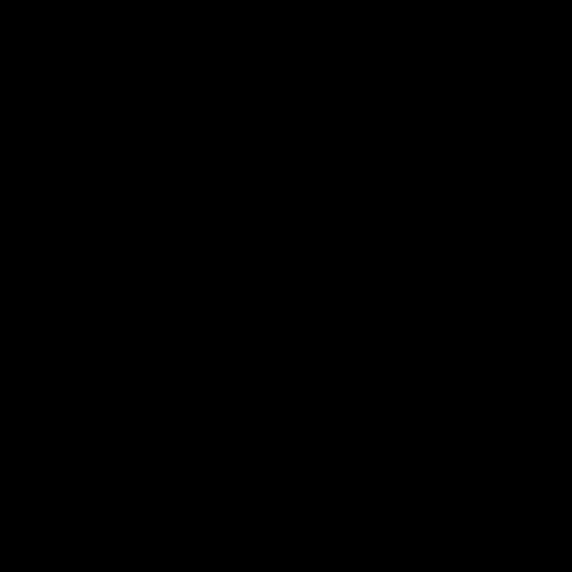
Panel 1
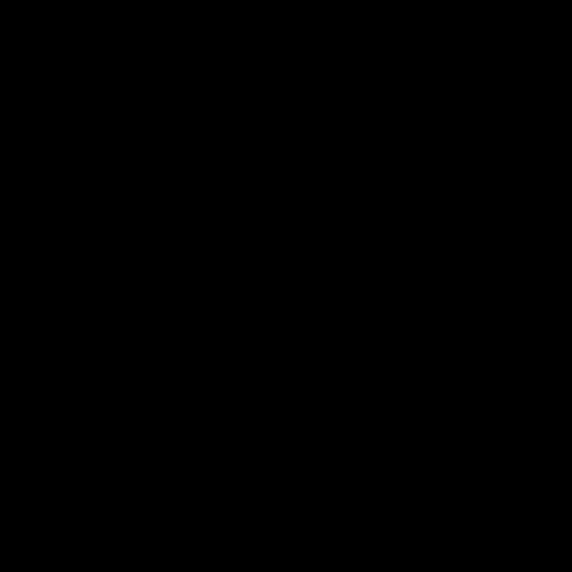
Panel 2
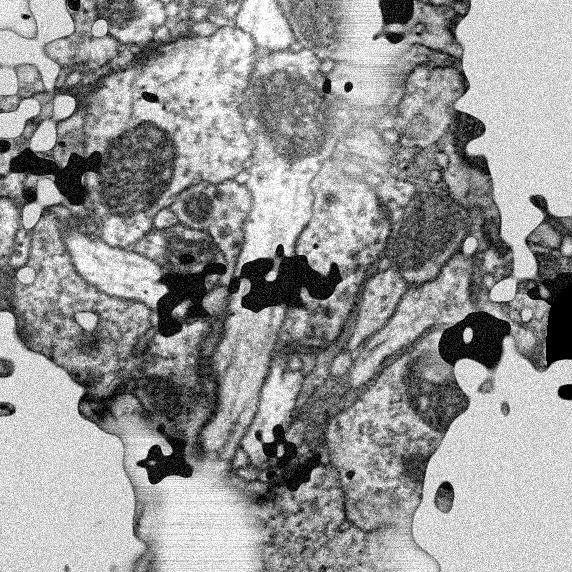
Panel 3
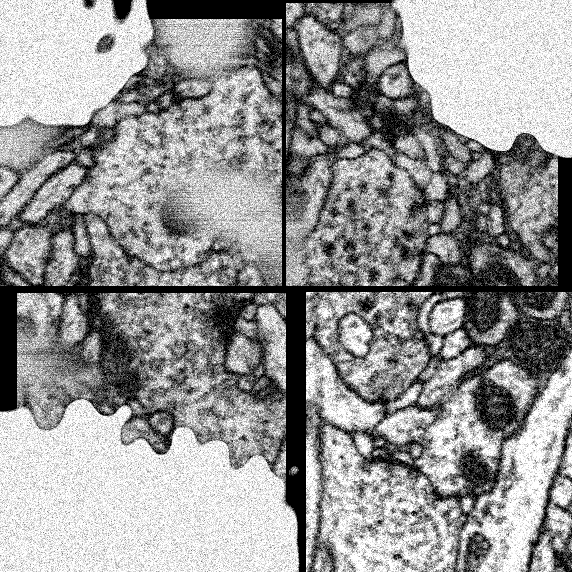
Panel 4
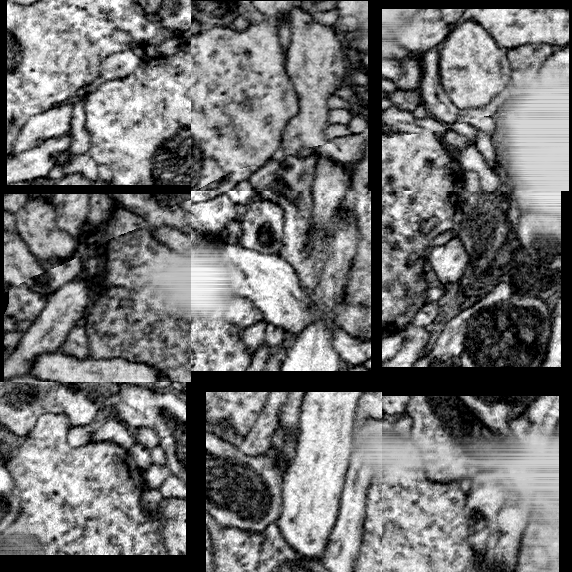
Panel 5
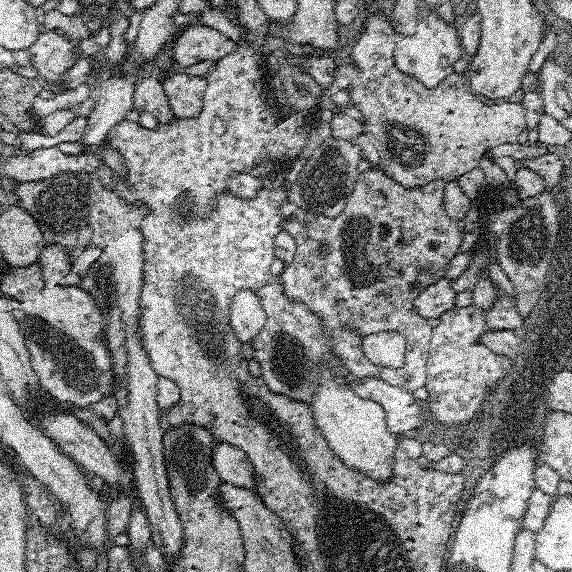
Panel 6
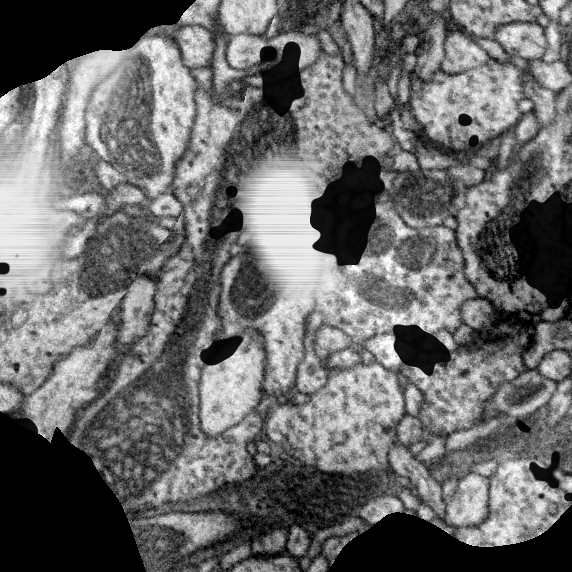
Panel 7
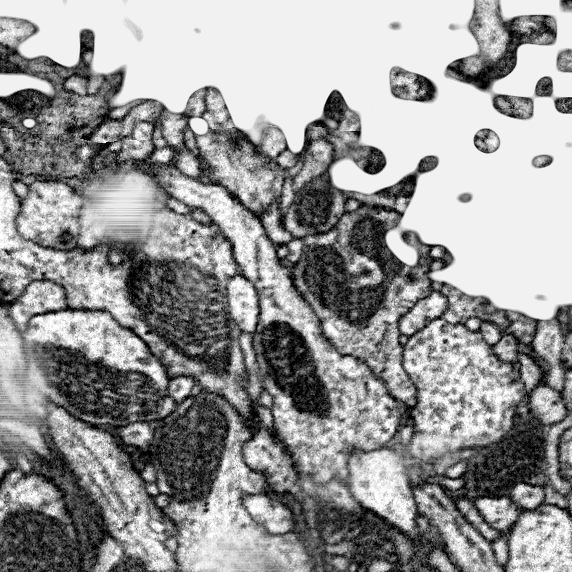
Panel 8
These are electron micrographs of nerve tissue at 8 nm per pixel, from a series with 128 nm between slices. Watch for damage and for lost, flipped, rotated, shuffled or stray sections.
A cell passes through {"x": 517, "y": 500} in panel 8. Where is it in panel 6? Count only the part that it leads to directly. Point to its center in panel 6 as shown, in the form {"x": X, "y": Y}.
{"x": 547, "y": 480}

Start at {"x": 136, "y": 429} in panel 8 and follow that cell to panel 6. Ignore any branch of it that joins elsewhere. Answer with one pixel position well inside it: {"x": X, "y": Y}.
{"x": 107, "y": 409}

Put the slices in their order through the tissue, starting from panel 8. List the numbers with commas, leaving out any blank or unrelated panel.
8, 7, 6, 4, 5, 3

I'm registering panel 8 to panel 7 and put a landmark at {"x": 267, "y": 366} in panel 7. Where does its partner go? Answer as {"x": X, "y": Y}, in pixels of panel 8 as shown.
{"x": 374, "y": 423}

